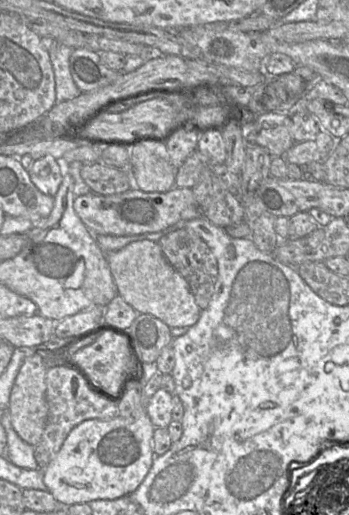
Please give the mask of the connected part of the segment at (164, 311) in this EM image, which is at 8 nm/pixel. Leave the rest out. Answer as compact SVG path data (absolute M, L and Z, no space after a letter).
M132 242L120 250L105 252L116 293L138 314L151 314L170 328L191 327L199 319L197 305L189 284L166 260L158 242Z

